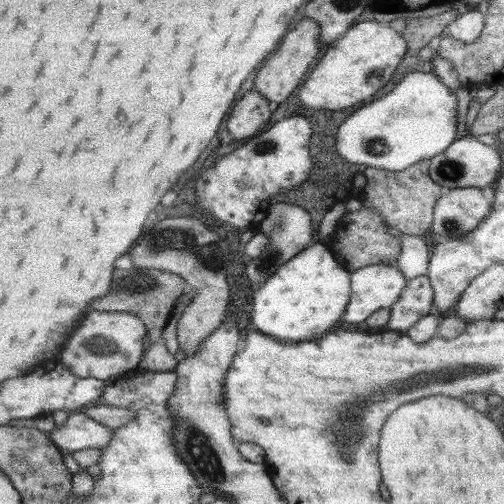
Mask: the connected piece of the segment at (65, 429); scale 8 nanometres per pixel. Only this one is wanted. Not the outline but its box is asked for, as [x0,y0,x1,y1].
[49,411,114,454]

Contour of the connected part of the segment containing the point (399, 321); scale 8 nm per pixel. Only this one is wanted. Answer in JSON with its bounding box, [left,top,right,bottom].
[387,276,432,333]

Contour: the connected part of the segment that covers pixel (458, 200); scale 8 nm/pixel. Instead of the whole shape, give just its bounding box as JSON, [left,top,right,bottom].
[429,189,490,241]

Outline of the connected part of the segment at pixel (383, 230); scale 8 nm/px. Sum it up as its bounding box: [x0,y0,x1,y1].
[326,204,401,274]

